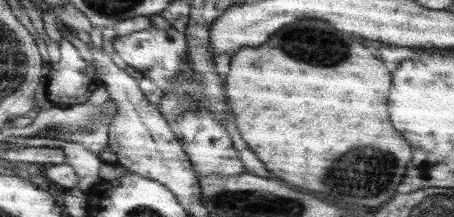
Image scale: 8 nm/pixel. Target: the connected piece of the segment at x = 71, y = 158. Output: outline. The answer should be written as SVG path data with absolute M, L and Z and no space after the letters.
M62 142L60 145L65 163L71 165L73 171L77 173L77 184L75 186L83 192L87 192L94 184L100 180L97 175L101 162L87 147L79 143Z

